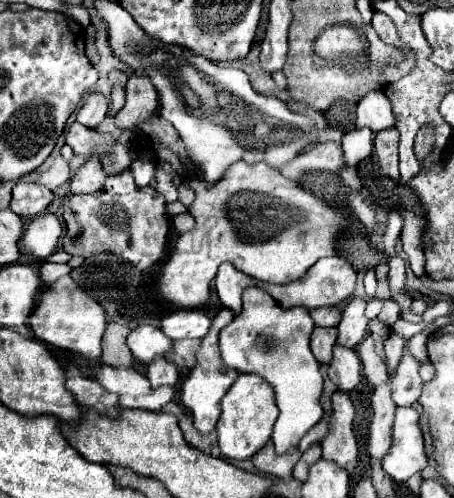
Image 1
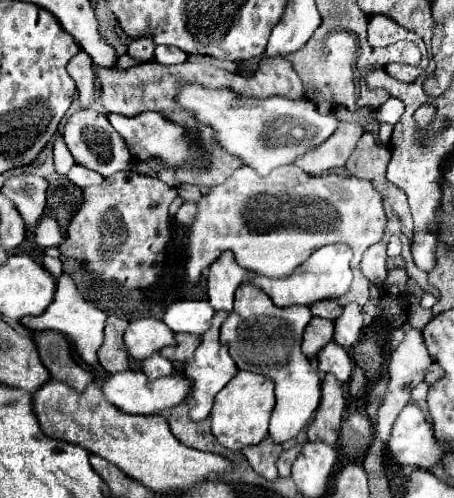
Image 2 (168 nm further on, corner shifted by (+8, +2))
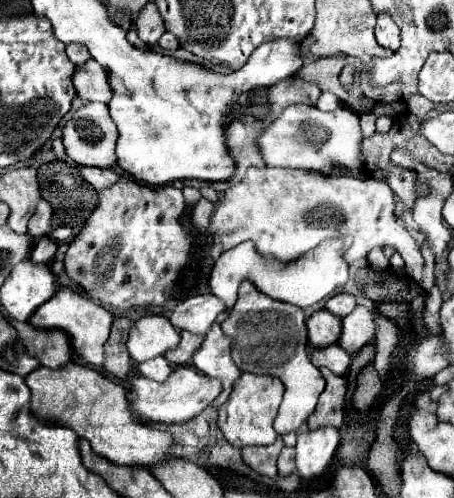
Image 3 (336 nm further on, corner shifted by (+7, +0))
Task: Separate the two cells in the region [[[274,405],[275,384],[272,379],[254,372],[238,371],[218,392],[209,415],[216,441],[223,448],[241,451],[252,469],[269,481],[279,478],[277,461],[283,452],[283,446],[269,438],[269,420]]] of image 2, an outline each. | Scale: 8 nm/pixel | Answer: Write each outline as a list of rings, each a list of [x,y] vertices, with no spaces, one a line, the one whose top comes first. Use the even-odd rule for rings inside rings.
[[[238,371],[215,397],[209,415],[212,434],[223,448],[231,451],[259,444],[269,437],[269,420],[274,405],[275,384],[272,379],[254,372]]]
[[[266,437],[259,444],[245,446],[241,453],[260,476],[265,480],[275,481],[279,478],[277,472],[277,461],[283,446],[276,444],[272,438]]]

